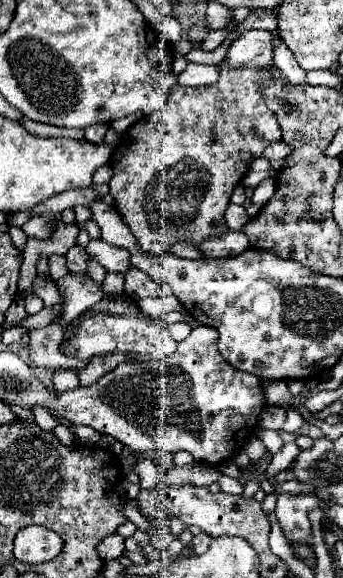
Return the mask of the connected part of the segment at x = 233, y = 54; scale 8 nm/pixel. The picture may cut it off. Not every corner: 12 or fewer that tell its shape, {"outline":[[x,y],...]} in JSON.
{"outline":[[246,31],[230,45],[232,67],[266,67],[276,39],[270,31]]}

